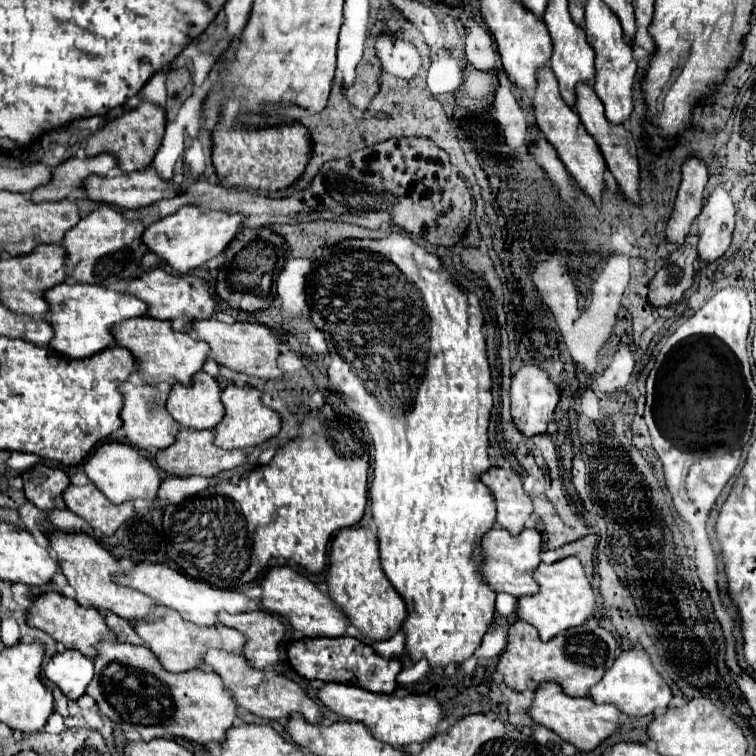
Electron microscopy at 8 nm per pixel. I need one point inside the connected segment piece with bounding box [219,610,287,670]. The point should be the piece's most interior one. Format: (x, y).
(265, 633)

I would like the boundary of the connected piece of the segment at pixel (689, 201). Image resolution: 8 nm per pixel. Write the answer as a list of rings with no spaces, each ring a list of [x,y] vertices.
[[[691,154],[683,164],[683,178],[677,192],[673,214],[667,222],[667,238],[675,244],[681,244],[689,234],[693,220],[701,214],[703,208],[703,190],[707,186],[709,172],[701,158]]]

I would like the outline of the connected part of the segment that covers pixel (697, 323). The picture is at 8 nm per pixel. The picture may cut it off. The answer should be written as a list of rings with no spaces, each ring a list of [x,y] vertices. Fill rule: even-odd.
[[[727,286],[721,288],[699,312],[695,312],[687,322],[683,322],[665,342],[665,346],[659,350],[659,354],[667,354],[667,350],[675,350],[675,346],[679,346],[679,342],[683,342],[683,338],[695,338],[695,336],[715,336],[719,338],[733,354],[735,358],[739,358],[739,364],[743,366],[743,374],[747,374],[747,378],[751,378],[751,370],[749,362],[747,362],[747,330],[751,324],[751,306],[749,306],[749,298],[747,292],[743,288],[737,286]]]

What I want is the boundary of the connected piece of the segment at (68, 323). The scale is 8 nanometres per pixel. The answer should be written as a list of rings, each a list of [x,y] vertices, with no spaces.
[[[63,282],[59,286],[53,286],[49,294],[45,294],[45,298],[51,306],[49,322],[53,324],[53,330],[55,330],[55,338],[51,340],[49,346],[55,352],[61,352],[69,358],[89,358],[97,352],[103,352],[115,342],[113,326],[129,318],[147,316],[147,310],[149,310],[149,306],[143,300],[131,294],[115,292],[105,286],[81,284],[81,282],[73,282],[73,284]]]

